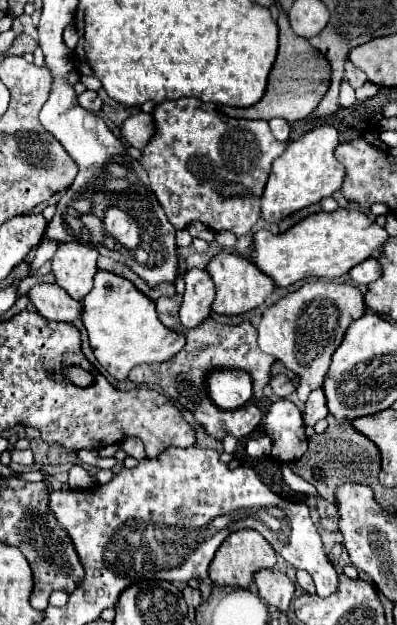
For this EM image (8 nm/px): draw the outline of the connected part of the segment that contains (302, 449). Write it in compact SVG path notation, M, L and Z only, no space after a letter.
M280 399L270 405L264 419L264 429L272 439L272 457L290 463L300 459L308 449L308 439L304 431L304 419L300 409L288 401Z

